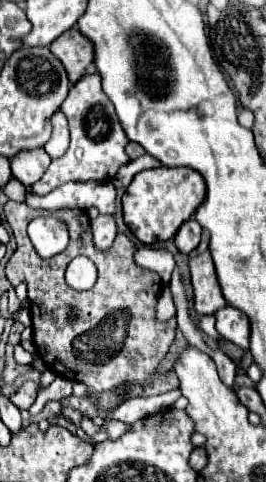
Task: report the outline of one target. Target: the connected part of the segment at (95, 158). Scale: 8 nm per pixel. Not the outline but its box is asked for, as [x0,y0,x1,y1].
[33,73,131,195]

